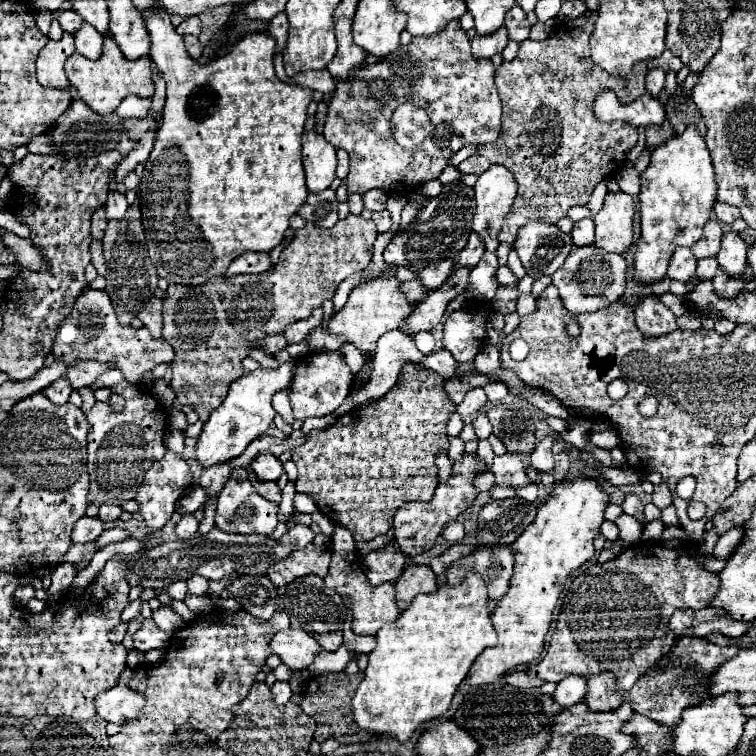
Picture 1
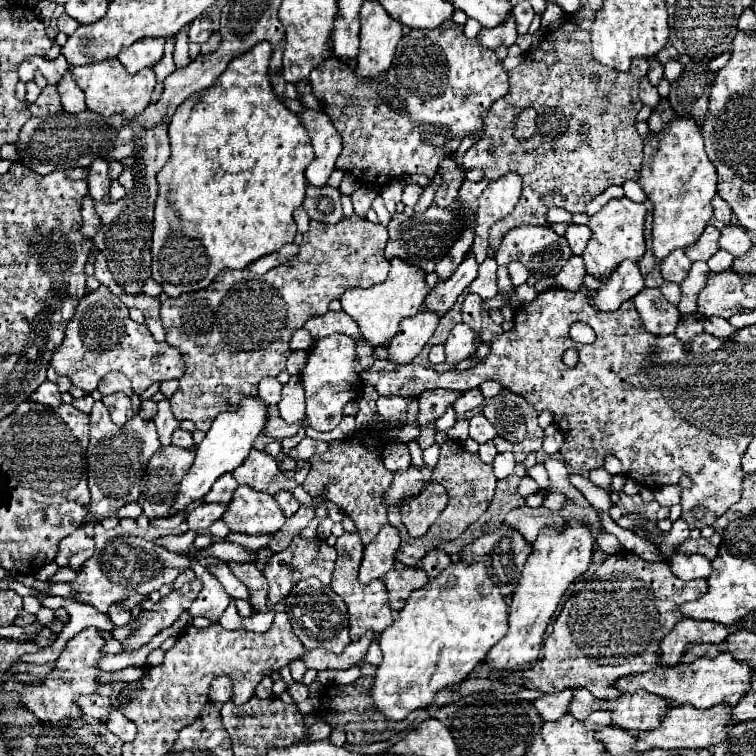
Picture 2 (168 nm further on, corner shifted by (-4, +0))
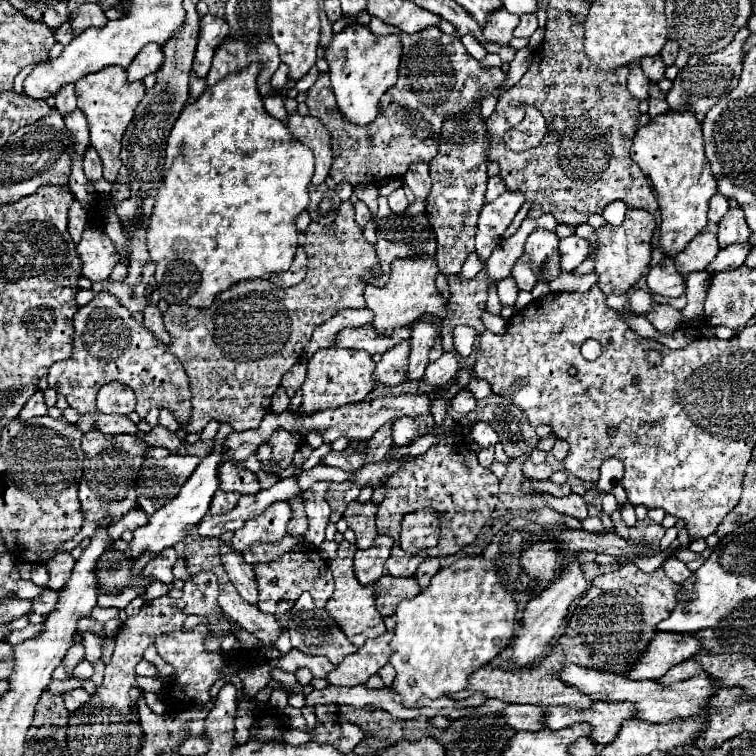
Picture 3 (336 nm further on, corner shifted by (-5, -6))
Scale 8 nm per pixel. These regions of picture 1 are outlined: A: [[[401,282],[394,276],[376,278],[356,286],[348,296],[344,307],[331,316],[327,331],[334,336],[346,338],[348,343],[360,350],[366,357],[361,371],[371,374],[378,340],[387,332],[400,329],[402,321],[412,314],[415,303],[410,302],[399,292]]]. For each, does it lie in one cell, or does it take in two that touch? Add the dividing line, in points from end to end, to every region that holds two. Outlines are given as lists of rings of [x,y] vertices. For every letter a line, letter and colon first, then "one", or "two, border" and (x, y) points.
A: one

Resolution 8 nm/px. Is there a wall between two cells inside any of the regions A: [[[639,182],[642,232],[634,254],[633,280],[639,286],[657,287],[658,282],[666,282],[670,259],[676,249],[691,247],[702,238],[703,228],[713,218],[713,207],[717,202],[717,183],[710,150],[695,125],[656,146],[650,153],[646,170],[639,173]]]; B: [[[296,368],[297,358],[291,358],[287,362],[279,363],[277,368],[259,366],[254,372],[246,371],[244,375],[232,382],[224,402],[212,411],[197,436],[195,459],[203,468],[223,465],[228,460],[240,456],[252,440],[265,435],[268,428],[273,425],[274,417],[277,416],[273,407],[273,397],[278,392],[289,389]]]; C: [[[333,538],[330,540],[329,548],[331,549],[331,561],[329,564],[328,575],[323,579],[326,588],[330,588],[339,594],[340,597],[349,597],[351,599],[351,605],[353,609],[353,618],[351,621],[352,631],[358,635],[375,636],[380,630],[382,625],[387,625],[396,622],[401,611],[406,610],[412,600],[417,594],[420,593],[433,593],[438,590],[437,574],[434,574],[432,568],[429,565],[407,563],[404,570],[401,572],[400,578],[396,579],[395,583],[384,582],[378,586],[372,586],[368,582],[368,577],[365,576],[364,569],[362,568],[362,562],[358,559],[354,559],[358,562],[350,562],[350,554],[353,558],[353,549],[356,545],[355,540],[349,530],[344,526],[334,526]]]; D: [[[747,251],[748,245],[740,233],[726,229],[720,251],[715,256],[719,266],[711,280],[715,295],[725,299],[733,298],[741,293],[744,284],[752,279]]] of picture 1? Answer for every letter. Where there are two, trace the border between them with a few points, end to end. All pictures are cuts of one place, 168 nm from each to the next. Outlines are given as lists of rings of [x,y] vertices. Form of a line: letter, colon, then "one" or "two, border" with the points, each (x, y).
A: one
B: one
C: two, border (395, 583), (395, 601), (401, 610)
D: two, border (748, 268), (740, 277), (736, 278), (719, 269)

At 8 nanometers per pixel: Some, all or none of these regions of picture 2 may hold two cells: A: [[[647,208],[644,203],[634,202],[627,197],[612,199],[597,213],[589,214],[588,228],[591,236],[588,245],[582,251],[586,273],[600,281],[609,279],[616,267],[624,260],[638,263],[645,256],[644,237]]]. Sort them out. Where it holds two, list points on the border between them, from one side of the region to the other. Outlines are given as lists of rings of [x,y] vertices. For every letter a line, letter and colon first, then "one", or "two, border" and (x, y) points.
A: one

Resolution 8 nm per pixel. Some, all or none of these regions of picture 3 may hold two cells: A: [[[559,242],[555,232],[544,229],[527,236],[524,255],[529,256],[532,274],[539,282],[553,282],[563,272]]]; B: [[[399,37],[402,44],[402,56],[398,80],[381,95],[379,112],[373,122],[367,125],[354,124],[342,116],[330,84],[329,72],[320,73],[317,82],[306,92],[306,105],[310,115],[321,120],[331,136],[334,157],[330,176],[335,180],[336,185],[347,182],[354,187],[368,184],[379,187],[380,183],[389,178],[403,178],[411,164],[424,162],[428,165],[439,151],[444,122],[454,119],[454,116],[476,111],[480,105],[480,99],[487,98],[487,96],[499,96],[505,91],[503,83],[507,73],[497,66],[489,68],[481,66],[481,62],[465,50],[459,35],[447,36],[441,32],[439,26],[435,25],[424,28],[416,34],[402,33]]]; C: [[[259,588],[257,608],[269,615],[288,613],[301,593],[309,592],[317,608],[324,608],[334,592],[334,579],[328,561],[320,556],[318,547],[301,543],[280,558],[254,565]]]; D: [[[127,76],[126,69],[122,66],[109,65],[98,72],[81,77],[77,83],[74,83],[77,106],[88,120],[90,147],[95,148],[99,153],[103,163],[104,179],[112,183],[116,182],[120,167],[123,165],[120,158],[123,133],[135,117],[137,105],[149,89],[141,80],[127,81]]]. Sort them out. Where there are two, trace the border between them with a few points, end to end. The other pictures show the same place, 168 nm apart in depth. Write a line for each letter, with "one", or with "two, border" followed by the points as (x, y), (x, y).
A: one
B: one
C: one
D: one

